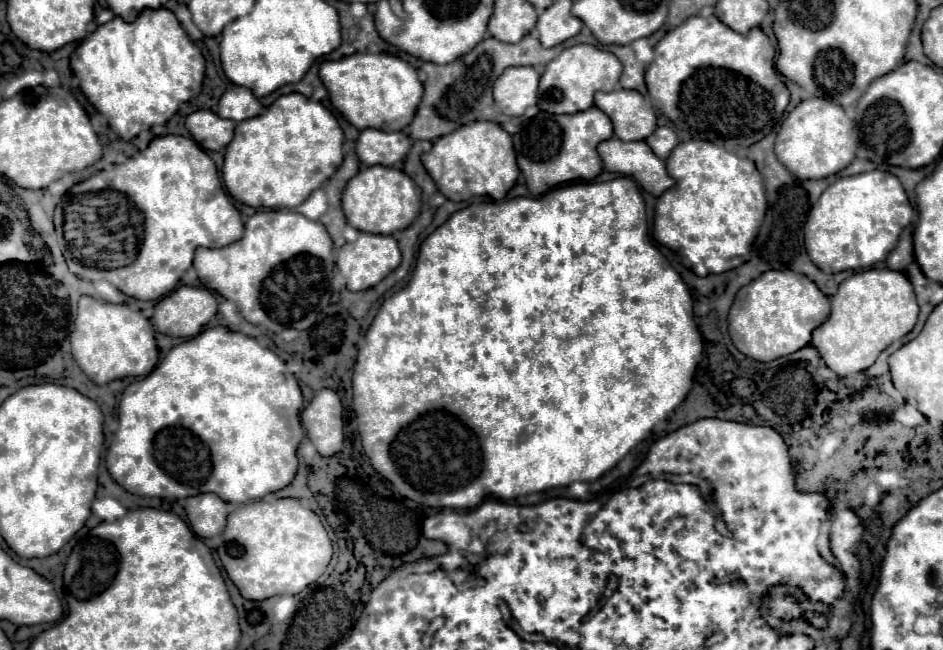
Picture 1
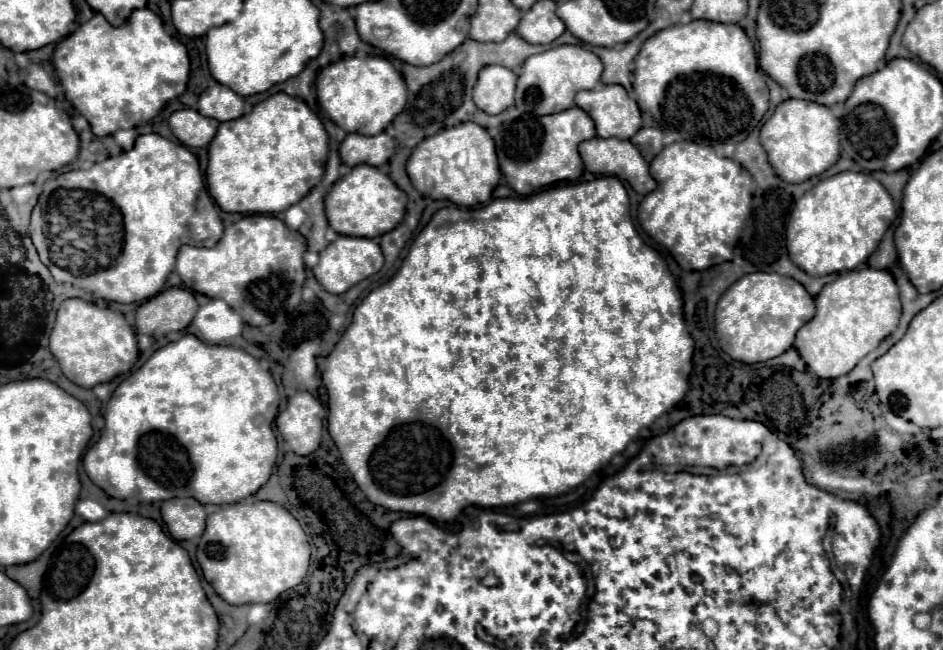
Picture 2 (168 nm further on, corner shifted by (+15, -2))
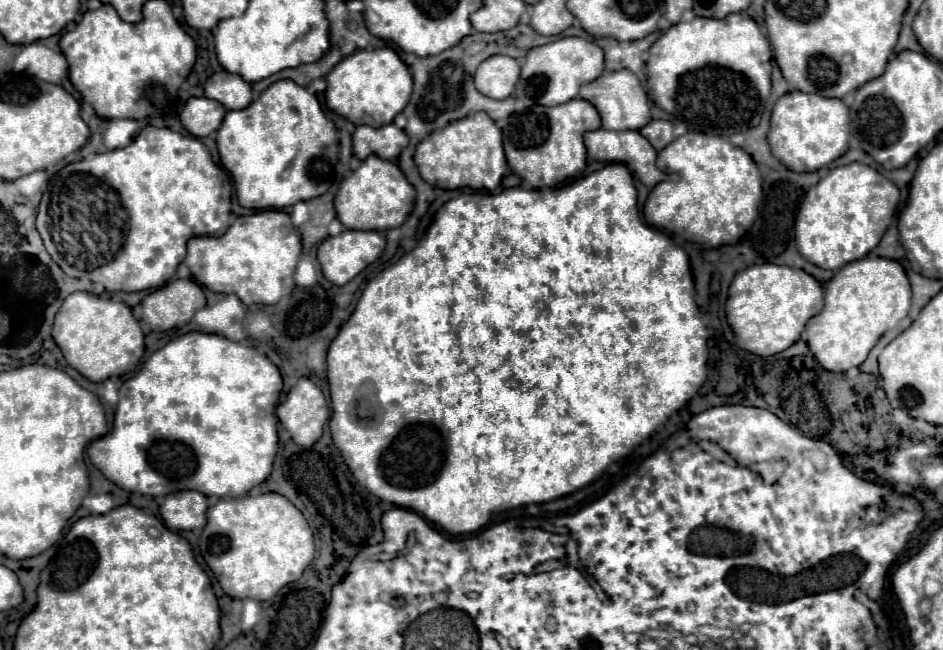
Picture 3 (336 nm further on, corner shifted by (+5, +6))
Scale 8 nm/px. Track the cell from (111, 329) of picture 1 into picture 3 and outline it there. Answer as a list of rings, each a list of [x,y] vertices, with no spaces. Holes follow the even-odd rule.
[[[74,292],[64,300],[56,314],[52,336],[66,362],[92,382],[102,382],[114,374],[126,374],[134,370],[144,356],[144,332],[132,308],[124,302],[102,300],[90,292]]]

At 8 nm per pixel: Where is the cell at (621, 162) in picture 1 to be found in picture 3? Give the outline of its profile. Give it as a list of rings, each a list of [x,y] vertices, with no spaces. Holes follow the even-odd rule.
[[[594,130],[584,134],[588,158],[598,162],[620,162],[626,164],[642,184],[656,186],[666,178],[664,172],[656,168],[656,150],[642,138],[638,130]]]

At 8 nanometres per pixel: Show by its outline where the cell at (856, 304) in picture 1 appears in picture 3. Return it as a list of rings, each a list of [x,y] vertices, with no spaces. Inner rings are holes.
[[[866,256],[858,262],[850,262],[842,266],[834,274],[834,278],[828,282],[826,304],[822,312],[810,318],[810,322],[806,324],[804,340],[808,348],[812,350],[812,354],[816,356],[816,360],[822,364],[822,368],[832,370],[832,372],[846,372],[850,366],[860,366],[866,360],[868,352],[876,346],[880,336],[886,330],[898,326],[902,318],[906,318],[908,308],[910,308],[910,282],[904,268],[896,260],[888,260],[880,256]]]

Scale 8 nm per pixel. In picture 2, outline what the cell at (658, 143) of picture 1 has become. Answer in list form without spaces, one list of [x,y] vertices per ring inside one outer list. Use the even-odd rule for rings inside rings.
[[[642,128],[630,138],[630,142],[640,150],[644,160],[650,162],[664,148],[662,138],[664,138],[664,134],[660,128]]]

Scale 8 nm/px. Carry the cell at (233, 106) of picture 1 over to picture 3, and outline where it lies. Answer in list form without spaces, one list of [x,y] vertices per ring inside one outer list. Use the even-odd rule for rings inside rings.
[[[221,70],[206,80],[204,96],[222,102],[226,110],[244,110],[252,102],[252,88],[238,74]]]

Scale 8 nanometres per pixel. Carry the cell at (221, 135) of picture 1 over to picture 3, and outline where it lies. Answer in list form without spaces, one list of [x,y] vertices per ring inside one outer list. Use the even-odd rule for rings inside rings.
[[[190,98],[180,114],[182,126],[196,138],[204,138],[218,130],[226,108],[210,98]]]

